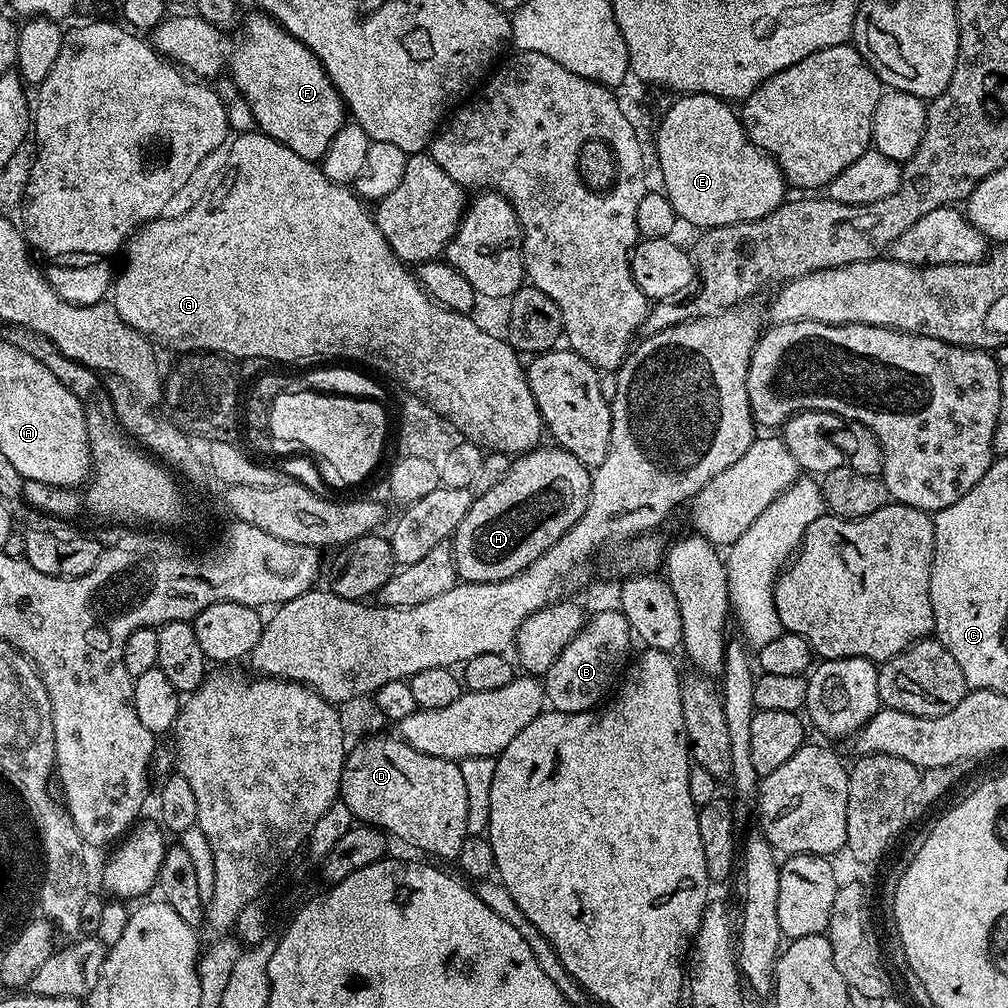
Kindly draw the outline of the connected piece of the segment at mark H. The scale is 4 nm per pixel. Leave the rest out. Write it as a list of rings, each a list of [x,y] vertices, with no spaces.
[[[537,446],[530,452],[517,455],[509,463],[506,478],[502,478],[498,486],[486,490],[486,494],[476,496],[466,518],[458,522],[458,530],[450,543],[456,559],[456,574],[463,583],[489,584],[518,575],[539,556],[544,556],[546,550],[550,550],[550,546],[554,546],[554,542],[558,542],[558,538],[582,518],[592,489],[592,472],[564,447],[544,447]]]

